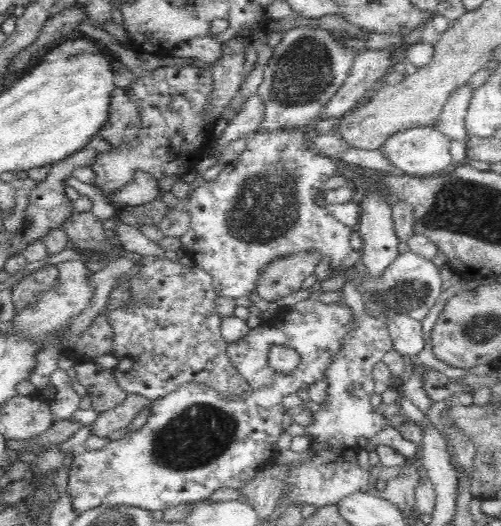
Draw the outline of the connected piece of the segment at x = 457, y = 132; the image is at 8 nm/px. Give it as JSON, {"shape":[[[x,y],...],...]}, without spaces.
{"shape":[[[466,85],[455,90],[445,104],[442,115],[439,116],[438,125],[436,125],[435,129],[438,129],[440,133],[451,141],[467,142],[465,117],[470,101],[474,97],[474,90],[474,87],[471,90]]]}

